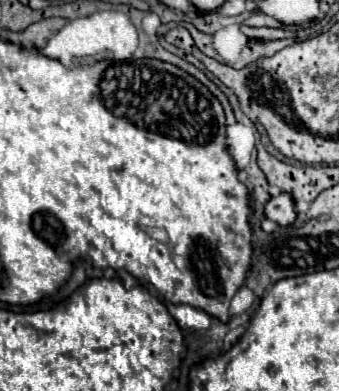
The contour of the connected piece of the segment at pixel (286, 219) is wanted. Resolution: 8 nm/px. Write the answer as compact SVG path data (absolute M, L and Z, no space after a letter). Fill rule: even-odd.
M284 192L276 198L270 198L268 204L266 204L266 218L278 222L280 226L294 224L296 216L298 216L298 212L296 212L296 206L294 206L294 198L286 196Z

